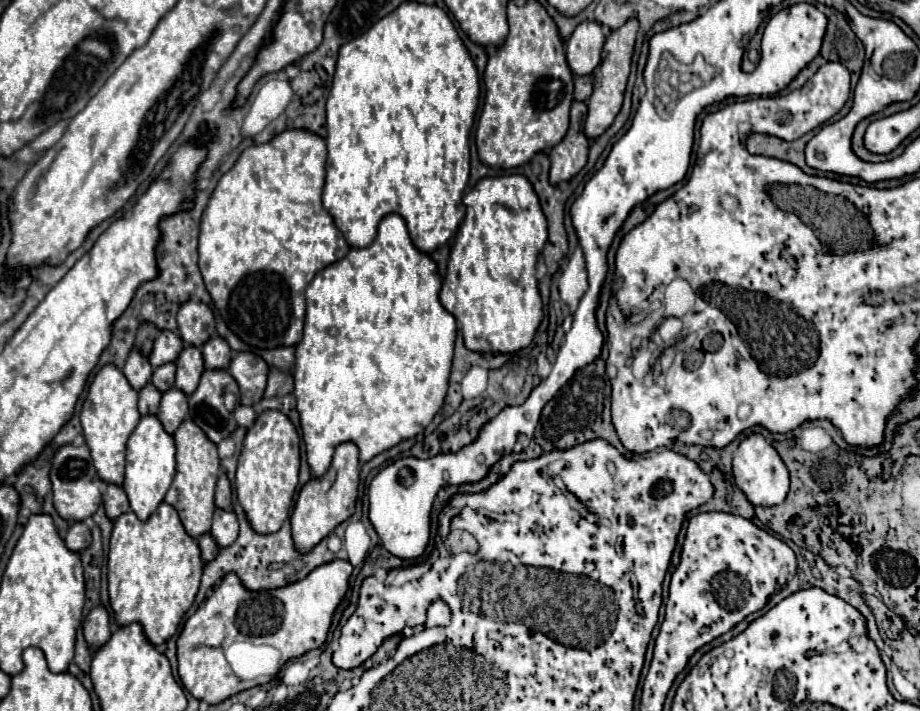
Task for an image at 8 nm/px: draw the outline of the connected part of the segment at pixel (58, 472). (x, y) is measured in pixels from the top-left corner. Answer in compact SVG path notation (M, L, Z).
M63 444L51 460L51 484L53 484L55 510L59 512L61 518L79 522L97 512L97 508L101 504L103 480L99 478L97 470L91 462L89 448L75 448L73 444Z

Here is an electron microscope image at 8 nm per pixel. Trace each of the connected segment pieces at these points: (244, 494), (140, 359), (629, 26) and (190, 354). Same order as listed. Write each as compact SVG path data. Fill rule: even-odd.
M265 410L257 416L255 424L247 430L243 452L237 464L237 498L245 514L259 534L271 534L281 528L289 516L293 494L299 474L299 434L291 420L279 410Z
M133 348L131 354L127 356L127 362L123 368L123 374L127 376L129 384L135 390L141 390L151 380L151 372L153 372L153 368L149 362L149 356L143 356L143 354L139 354L137 348Z
M629 18L621 28L613 30L607 40L605 40L605 48L603 48L603 60L597 68L597 80L593 84L593 94L587 102L589 106L589 114L585 120L585 134L587 138L597 138L601 136L613 122L613 118L617 116L621 102L623 102L623 92L627 86L627 78L629 78L629 70L631 70L631 56L633 56L633 46L635 46L635 36L639 30L639 20L637 18Z
M185 344L179 358L175 360L175 364L177 364L175 386L189 396L191 390L195 390L195 386L199 384L199 374L203 374L203 370L205 370L201 350L197 346L187 346Z

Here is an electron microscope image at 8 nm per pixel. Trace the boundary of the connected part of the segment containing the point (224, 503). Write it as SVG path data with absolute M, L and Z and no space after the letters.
M221 470L219 480L217 480L217 490L215 490L215 504L219 508L229 508L231 506L231 482L225 474L225 470Z

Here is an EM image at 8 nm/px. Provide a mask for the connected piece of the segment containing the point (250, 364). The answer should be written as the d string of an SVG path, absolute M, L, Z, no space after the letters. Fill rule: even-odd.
M239 352L229 364L229 374L239 384L241 404L253 406L261 400L269 374L269 366L261 356L253 352Z

